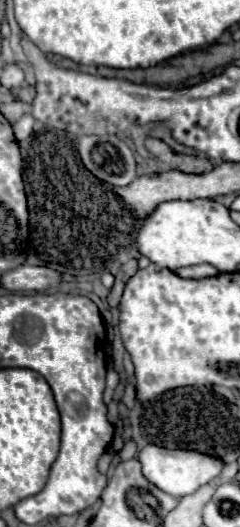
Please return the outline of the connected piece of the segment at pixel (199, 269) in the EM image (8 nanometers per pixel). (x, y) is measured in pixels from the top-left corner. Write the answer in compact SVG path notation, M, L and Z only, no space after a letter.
M191 265L191 267L181 267L175 273L185 279L203 279L203 277L213 277L217 269L211 265Z

